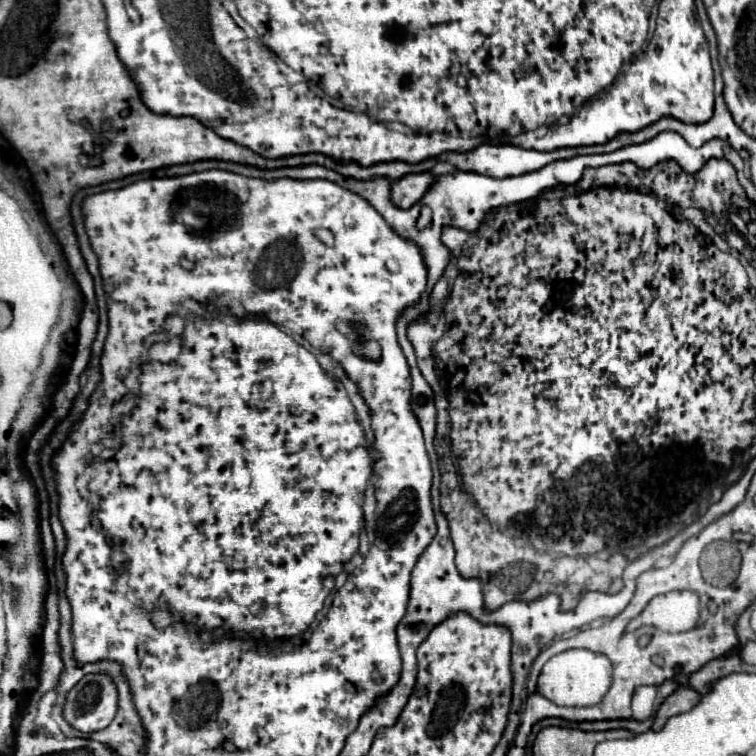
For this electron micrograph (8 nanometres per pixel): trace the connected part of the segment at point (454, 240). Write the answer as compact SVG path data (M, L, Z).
M446 227L444 229L444 237L442 237L442 241L444 241L444 245L454 245L452 249L454 251L458 251L456 247L460 247L460 245L464 245L466 243L466 239L468 239L468 233L462 233L460 229L454 229L454 227Z

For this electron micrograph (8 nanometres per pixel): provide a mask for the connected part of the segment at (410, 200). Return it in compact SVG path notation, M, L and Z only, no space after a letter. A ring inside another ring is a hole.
M426 171L426 173L406 175L398 181L394 181L394 185L392 185L392 203L400 209L412 207L432 187L434 179L436 177L430 171Z

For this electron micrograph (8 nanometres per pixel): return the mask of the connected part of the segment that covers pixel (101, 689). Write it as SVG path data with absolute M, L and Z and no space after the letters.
M86 675L66 697L64 719L82 733L102 731L116 715L118 693L110 677Z

